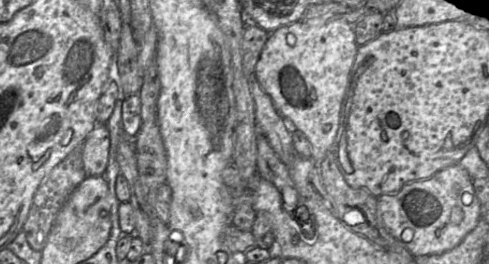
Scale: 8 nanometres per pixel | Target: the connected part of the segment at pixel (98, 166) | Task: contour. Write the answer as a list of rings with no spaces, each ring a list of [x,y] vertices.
[[[98,123],[82,146],[82,160],[87,177],[103,175],[109,161],[109,149],[109,130],[106,124]]]

